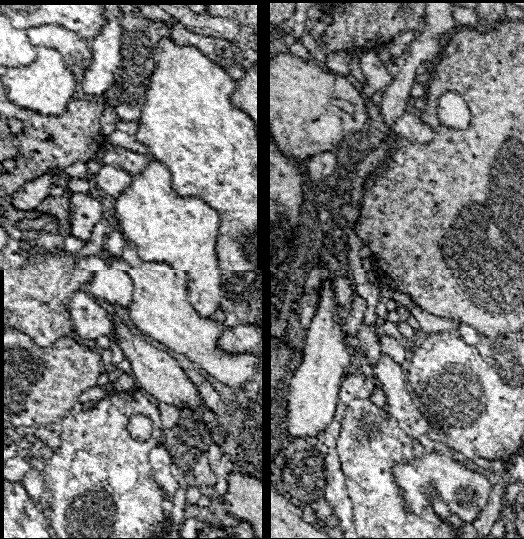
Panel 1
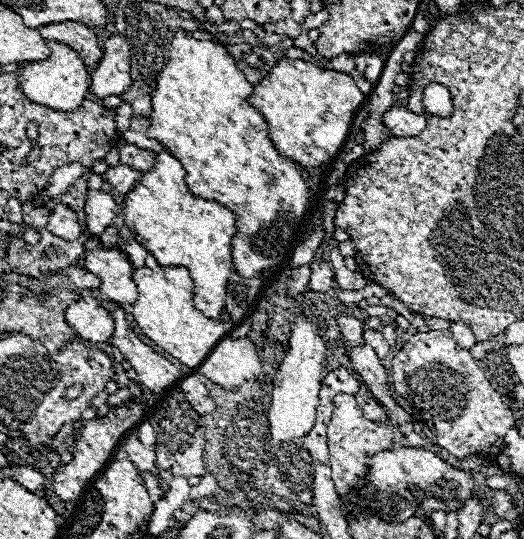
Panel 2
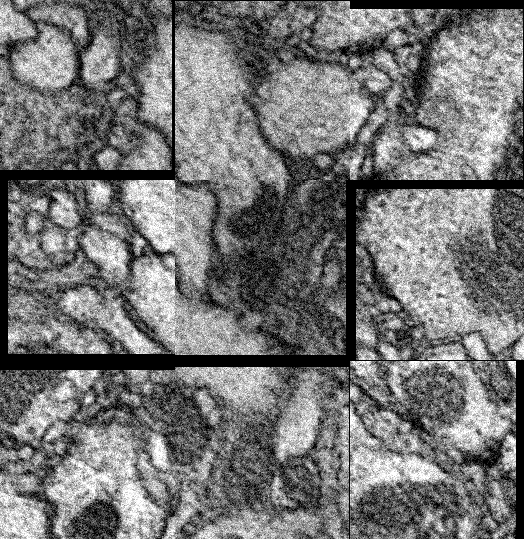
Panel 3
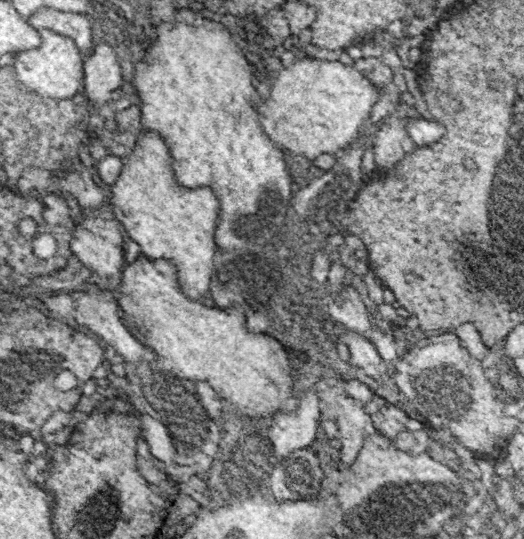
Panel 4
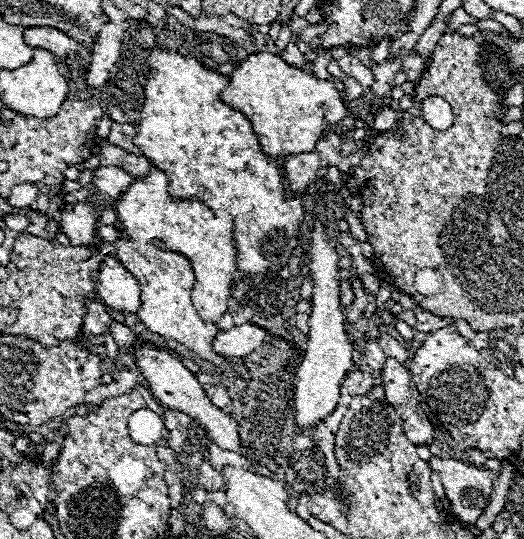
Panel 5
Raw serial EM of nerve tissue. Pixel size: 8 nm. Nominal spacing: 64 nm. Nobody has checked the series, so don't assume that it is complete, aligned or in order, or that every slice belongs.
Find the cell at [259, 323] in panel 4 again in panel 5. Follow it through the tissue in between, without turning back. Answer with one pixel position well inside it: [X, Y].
[241, 340]

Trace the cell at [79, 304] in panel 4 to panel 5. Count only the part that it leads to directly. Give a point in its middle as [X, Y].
[173, 385]

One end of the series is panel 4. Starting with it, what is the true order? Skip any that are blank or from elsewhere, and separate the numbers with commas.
4, 3, 2, 1, 5

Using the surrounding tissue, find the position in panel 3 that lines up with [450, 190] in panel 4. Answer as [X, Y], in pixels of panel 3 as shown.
[456, 199]

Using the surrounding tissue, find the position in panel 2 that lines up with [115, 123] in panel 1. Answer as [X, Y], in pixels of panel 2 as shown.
[128, 123]

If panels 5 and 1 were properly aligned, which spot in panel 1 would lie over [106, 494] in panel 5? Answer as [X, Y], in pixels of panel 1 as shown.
[100, 496]

